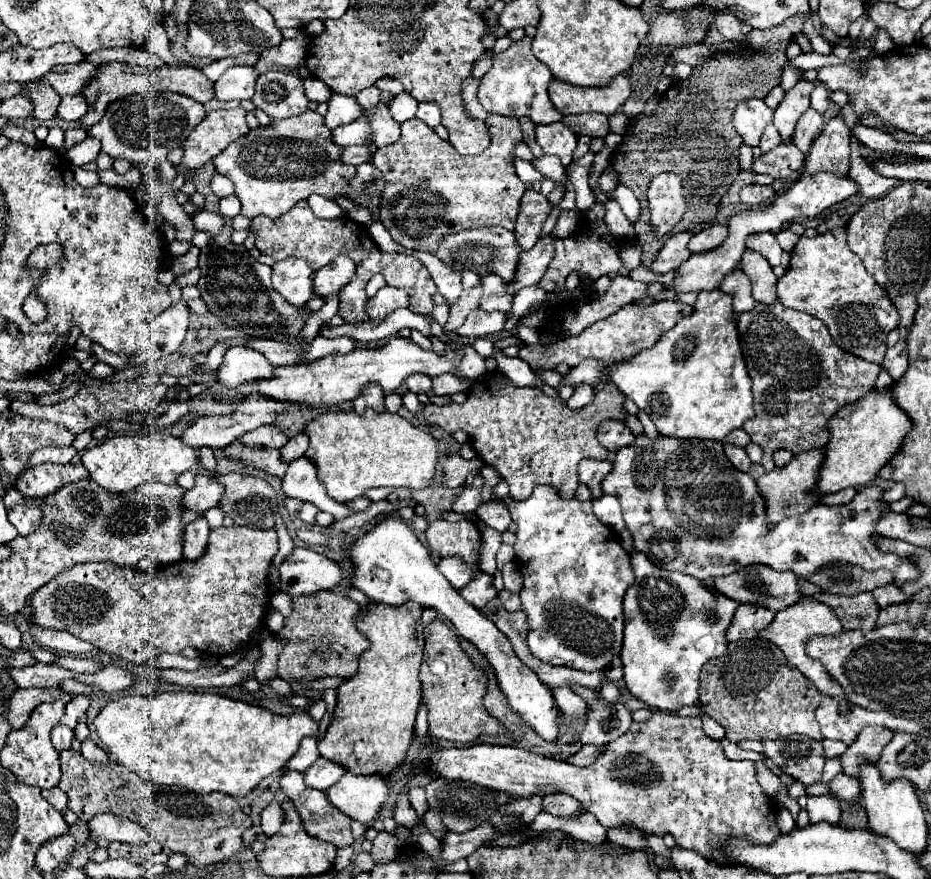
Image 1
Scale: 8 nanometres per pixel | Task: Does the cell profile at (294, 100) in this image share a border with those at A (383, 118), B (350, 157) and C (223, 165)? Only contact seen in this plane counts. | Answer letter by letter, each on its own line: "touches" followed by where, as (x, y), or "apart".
A: apart
B: apart
C: touches (290, 117)

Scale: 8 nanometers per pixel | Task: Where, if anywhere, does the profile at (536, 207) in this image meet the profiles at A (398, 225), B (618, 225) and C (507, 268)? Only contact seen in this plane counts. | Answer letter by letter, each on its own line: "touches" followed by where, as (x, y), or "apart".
A: touches (518, 209)
B: apart
C: touches (517, 241)

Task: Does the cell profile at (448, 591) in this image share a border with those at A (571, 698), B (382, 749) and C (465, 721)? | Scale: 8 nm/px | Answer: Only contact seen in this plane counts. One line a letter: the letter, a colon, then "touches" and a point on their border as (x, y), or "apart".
A: touches (556, 702)
B: touches (400, 605)
C: touches (454, 631)

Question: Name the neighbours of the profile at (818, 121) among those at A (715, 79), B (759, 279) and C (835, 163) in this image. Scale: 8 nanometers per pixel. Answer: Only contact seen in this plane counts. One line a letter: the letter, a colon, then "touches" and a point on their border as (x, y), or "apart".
A: apart
B: apart
C: touches (817, 135)

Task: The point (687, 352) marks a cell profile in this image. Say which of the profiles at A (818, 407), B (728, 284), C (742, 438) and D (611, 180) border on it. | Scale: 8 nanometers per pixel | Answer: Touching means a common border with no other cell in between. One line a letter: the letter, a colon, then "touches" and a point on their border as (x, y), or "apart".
A: touches (747, 371)
B: touches (730, 297)
C: touches (730, 432)
D: apart

